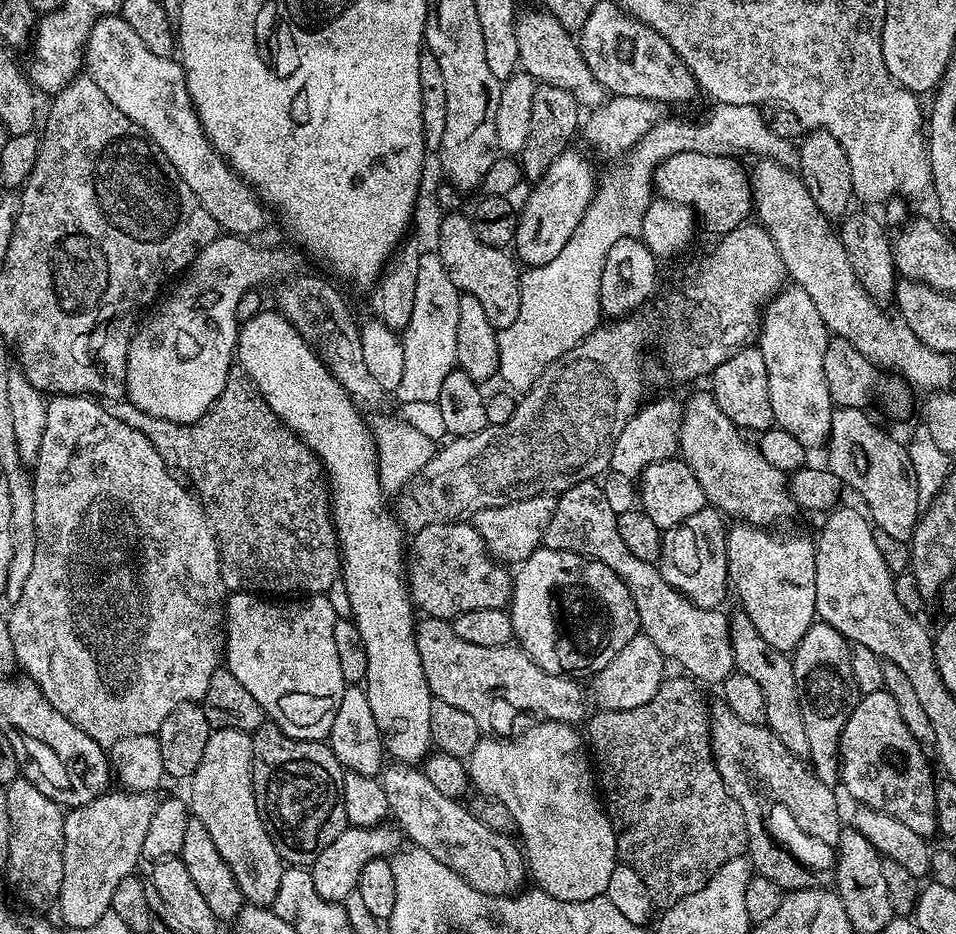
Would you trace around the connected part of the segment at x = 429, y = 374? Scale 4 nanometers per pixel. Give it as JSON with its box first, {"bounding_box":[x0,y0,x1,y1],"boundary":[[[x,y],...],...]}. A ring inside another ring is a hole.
{"bounding_box":[394,251,462,404],"boundary":[[[421,251],[418,280],[414,282],[414,314],[402,333],[403,375],[394,392],[400,404],[437,402],[442,382],[457,367],[458,302],[462,293],[454,286],[439,251]]]}

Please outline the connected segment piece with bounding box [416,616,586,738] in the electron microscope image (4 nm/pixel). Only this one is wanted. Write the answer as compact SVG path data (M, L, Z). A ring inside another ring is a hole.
M433 616L421 619L416 625L416 645L418 646L418 658L422 658L422 670L426 674L426 682L430 686L433 697L442 702L450 702L450 706L458 706L458 710L466 710L466 714L470 714L470 718L474 718L474 722L478 722L481 733L495 734L497 737L504 738L513 731L512 727L516 724L516 719L519 716L536 716L532 718L539 718L540 720L559 720L562 724L571 724L573 726L579 725L579 720L585 719L584 716L584 696L586 700L586 692L575 684L575 679L569 678L567 675L556 676L552 672L542 670L542 666L538 666L538 662L534 662L524 652L523 648L519 646L509 646L503 648L502 646L473 646L472 643L466 642L462 638L458 638L458 634L454 634L451 623L446 620L439 620Z

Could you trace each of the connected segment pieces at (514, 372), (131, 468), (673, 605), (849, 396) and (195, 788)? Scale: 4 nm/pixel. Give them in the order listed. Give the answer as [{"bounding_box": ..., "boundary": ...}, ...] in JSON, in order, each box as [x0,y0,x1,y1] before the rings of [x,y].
[{"bounding_box":[498,104,794,394],"boundary":[[[733,104],[711,105],[708,117],[701,124],[680,124],[677,128],[671,128],[668,122],[661,122],[651,128],[647,134],[636,143],[630,153],[632,160],[623,161],[624,169],[620,172],[620,180],[608,180],[599,185],[596,196],[590,202],[578,230],[574,230],[570,242],[562,246],[558,258],[546,262],[542,266],[531,266],[523,269],[520,276],[520,305],[515,305],[514,315],[510,326],[499,329],[498,332],[498,373],[499,379],[504,379],[513,393],[523,394],[534,386],[534,382],[566,350],[574,350],[578,342],[582,342],[596,328],[601,327],[602,313],[600,309],[599,287],[602,285],[602,270],[606,264],[606,256],[614,242],[623,236],[636,236],[643,226],[643,216],[654,199],[654,185],[652,175],[656,173],[656,167],[666,158],[683,152],[705,152],[711,156],[731,156],[740,154],[736,152],[750,152],[754,158],[776,160],[785,166],[791,165],[794,160],[793,141],[783,140],[774,130],[770,130],[765,113],[757,105],[734,106]]]},{"bounding_box":[8,395,226,746],"boundary":[[[53,395],[47,401],[47,405],[46,430],[42,433],[42,446],[38,446],[38,458],[34,465],[34,530],[36,531],[34,566],[30,569],[30,576],[26,578],[26,584],[22,586],[22,594],[11,605],[12,612],[10,611],[8,622],[10,638],[14,641],[16,663],[21,669],[25,668],[28,671],[25,673],[39,686],[44,697],[50,702],[50,706],[54,706],[54,710],[58,710],[58,714],[62,714],[70,722],[74,722],[74,726],[78,726],[78,730],[90,734],[90,738],[94,738],[94,742],[110,746],[114,742],[118,742],[118,738],[134,738],[134,734],[154,736],[157,735],[162,722],[179,703],[184,703],[187,700],[203,701],[206,686],[210,686],[210,678],[214,674],[214,670],[218,670],[222,666],[222,661],[226,656],[226,589],[222,582],[220,550],[216,543],[216,537],[212,535],[212,530],[208,527],[208,520],[204,517],[204,507],[200,504],[195,491],[164,461],[162,454],[158,454],[158,450],[154,450],[154,446],[150,446],[150,438],[146,438],[146,434],[142,434],[138,430],[134,430],[134,426],[126,426],[126,422],[118,422],[118,418],[106,414],[104,404],[97,402],[91,396]]]},{"bounding_box":[630,576,735,685],"boundary":[[[661,576],[660,588],[664,588],[664,592],[630,592],[638,610],[641,633],[654,642],[665,659],[680,664],[689,677],[705,685],[721,685],[735,671],[728,630],[729,615],[721,609],[698,607]]]},{"bounding_box":[824,336,913,416],"boundary":[[[832,336],[824,355],[826,382],[830,386],[830,398],[836,408],[854,407],[867,409],[871,400],[877,400],[892,416],[908,416],[912,412],[913,389],[899,376],[881,370],[859,352],[849,340]]]},{"bounding_box":[190,728,286,906],"boundary":[[[229,728],[212,730],[202,753],[200,765],[190,777],[190,784],[192,784],[191,815],[198,822],[202,822],[202,826],[206,826],[206,830],[210,833],[210,838],[214,838],[214,846],[218,846],[218,854],[222,854],[222,860],[226,862],[226,866],[230,866],[230,874],[234,874],[234,882],[238,882],[245,901],[250,904],[271,906],[278,894],[278,886],[282,882],[286,865],[280,859],[256,805],[256,795],[252,785],[251,735],[242,730]]]}]

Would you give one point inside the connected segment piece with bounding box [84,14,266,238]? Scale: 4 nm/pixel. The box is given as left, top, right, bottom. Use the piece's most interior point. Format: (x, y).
(150, 89)

